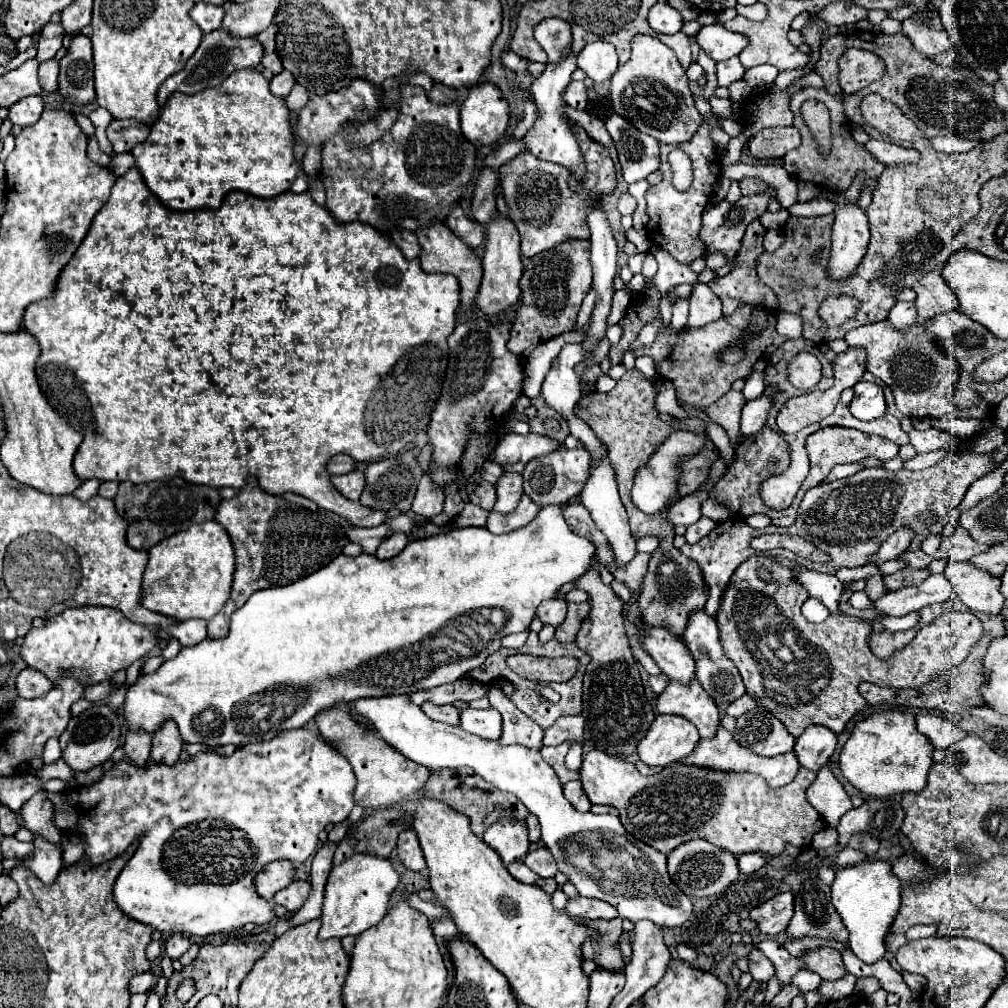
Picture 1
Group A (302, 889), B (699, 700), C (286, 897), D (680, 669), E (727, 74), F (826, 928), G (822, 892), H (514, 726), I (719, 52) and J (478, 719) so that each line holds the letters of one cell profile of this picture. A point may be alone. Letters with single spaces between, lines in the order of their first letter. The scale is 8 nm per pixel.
A C
B
D
E
F G
H
I
J

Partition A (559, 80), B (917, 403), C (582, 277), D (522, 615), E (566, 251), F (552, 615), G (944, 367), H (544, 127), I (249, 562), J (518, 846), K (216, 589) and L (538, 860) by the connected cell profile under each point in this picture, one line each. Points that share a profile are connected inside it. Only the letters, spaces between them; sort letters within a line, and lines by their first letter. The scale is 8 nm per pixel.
A H
B G
C E
D
F
I
J
K
L

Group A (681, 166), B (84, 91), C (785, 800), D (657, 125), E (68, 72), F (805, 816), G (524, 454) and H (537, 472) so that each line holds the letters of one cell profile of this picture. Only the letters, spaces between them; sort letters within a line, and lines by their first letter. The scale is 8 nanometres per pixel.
A
B E
C F
D
G
H

